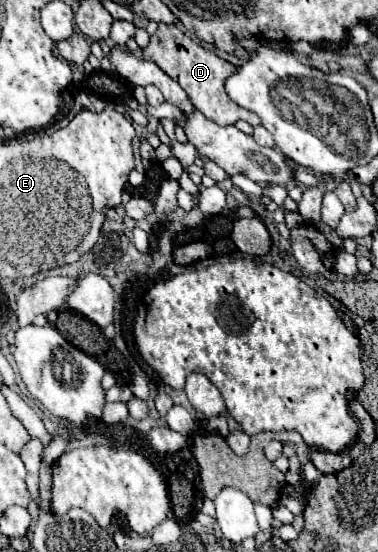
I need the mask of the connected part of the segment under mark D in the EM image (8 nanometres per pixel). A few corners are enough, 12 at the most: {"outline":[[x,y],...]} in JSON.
{"outline":[[158,24],[144,48],[212,122],[260,118],[232,102],[224,80],[236,66]]}

